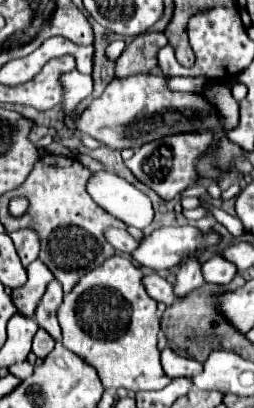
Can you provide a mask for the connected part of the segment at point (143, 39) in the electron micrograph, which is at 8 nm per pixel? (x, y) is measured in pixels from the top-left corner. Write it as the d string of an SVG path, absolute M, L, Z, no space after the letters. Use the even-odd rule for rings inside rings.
M147 32L137 36L115 62L115 78L149 74L153 68L157 68L157 51L167 44L163 32Z

